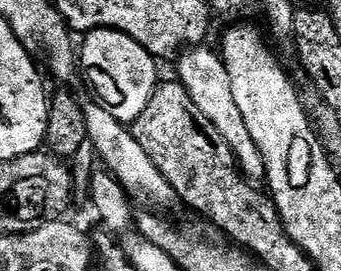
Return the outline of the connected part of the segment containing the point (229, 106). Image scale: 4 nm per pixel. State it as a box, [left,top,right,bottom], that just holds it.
[176,47,265,181]

